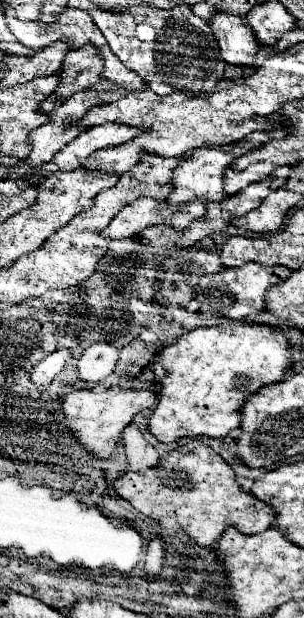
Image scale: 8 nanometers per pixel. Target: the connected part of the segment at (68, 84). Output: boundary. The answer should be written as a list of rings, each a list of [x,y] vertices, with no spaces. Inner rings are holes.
[[[82,47],[78,51],[66,53],[62,61],[62,69],[56,73],[60,85],[52,91],[48,99],[42,101],[42,107],[38,107],[38,111],[50,113],[70,93],[78,93],[94,87],[100,81],[98,71],[102,71],[102,59],[98,59],[98,51],[94,47]]]

